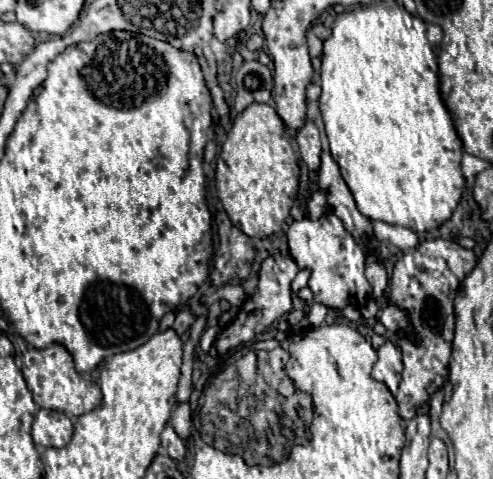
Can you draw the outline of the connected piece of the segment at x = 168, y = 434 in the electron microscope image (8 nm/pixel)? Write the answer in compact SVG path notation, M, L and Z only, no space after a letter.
M170 422L166 424L166 428L164 428L164 432L162 432L162 452L168 454L168 456L170 456L172 460L176 460L176 462L184 460L184 452L186 452L184 442L182 442L182 438L174 432L174 428L170 426Z

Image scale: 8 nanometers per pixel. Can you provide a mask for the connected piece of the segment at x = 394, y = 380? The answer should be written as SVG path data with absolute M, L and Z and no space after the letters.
M386 340L386 344L378 348L378 362L374 364L372 376L378 382L384 382L390 388L390 392L396 392L400 384L400 372L402 372L400 348L394 342Z

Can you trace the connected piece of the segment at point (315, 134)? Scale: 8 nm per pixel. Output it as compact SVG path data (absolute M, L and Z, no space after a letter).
M306 122L304 128L296 132L296 142L300 146L302 160L306 162L308 170L318 170L320 168L320 152L322 152L322 142L320 142L320 132L314 124Z

